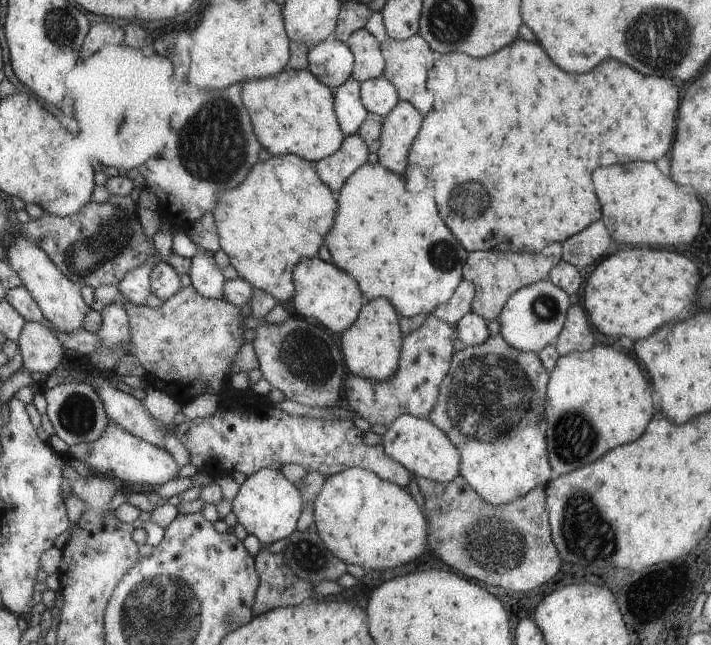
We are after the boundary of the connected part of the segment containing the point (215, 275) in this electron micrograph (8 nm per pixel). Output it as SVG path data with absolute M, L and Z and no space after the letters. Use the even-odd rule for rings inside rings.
M198 248L190 260L192 260L192 266L188 274L191 278L191 285L205 297L222 299L225 280L222 269L214 261L213 253Z

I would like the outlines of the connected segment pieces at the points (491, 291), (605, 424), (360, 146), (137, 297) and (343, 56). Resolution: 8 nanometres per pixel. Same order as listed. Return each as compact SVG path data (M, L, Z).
M554 242L550 248L544 248L536 253L514 253L511 251L470 251L468 262L465 264L464 279L476 286L476 299L472 303L472 312L484 318L498 320L505 309L505 305L514 295L514 292L523 287L549 279L552 271L560 263L562 244Z
M599 345L587 352L575 351L559 357L551 373L545 403L546 442L550 465L558 476L569 475L570 472L598 460L616 446L634 442L644 434L654 414L654 404L650 396L652 388L642 374L638 362L628 354L618 352L612 346Z
M357 132L345 137L346 148L339 148L333 155L315 162L318 176L335 193L364 166L368 158L369 145L363 137Z
M148 260L142 266L132 268L121 282L117 284L121 295L128 302L137 305L145 306L147 298L151 293L151 272L156 266L154 260Z
M334 37L310 48L307 59L307 69L330 88L343 85L351 77L355 61L346 43Z

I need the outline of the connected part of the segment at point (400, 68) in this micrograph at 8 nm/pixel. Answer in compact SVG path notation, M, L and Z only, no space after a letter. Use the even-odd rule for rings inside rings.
M419 32L411 36L409 39L397 41L393 38L388 38L381 42L381 52L384 54L388 63L384 77L391 81L400 94L401 101L408 101L415 105L423 114L430 112L432 108L432 94L428 92L427 80L430 70L433 68L436 54L432 52L428 41Z

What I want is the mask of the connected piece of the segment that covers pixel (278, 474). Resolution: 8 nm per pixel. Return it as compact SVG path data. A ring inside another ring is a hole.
M266 467L247 476L231 503L237 522L244 526L249 535L256 536L264 546L269 546L277 540L288 538L296 530L298 516L304 508L302 499L298 488L284 478L281 470Z

